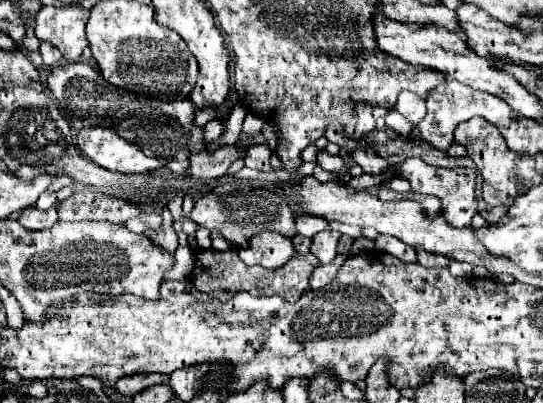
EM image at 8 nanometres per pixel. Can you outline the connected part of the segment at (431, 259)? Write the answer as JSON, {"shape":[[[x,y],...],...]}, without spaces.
{"shape":[[[417,251],[417,257],[423,267],[449,267],[449,261],[445,261],[441,255],[429,255],[425,251]]]}

